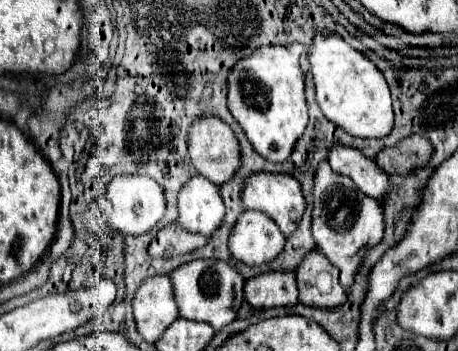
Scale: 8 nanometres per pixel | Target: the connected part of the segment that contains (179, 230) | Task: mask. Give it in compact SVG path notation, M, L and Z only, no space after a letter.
M169 224L163 230L159 230L159 234L149 246L149 254L155 258L173 258L179 254L193 252L205 246L207 242L209 242L209 236L183 230L183 226L179 224Z

